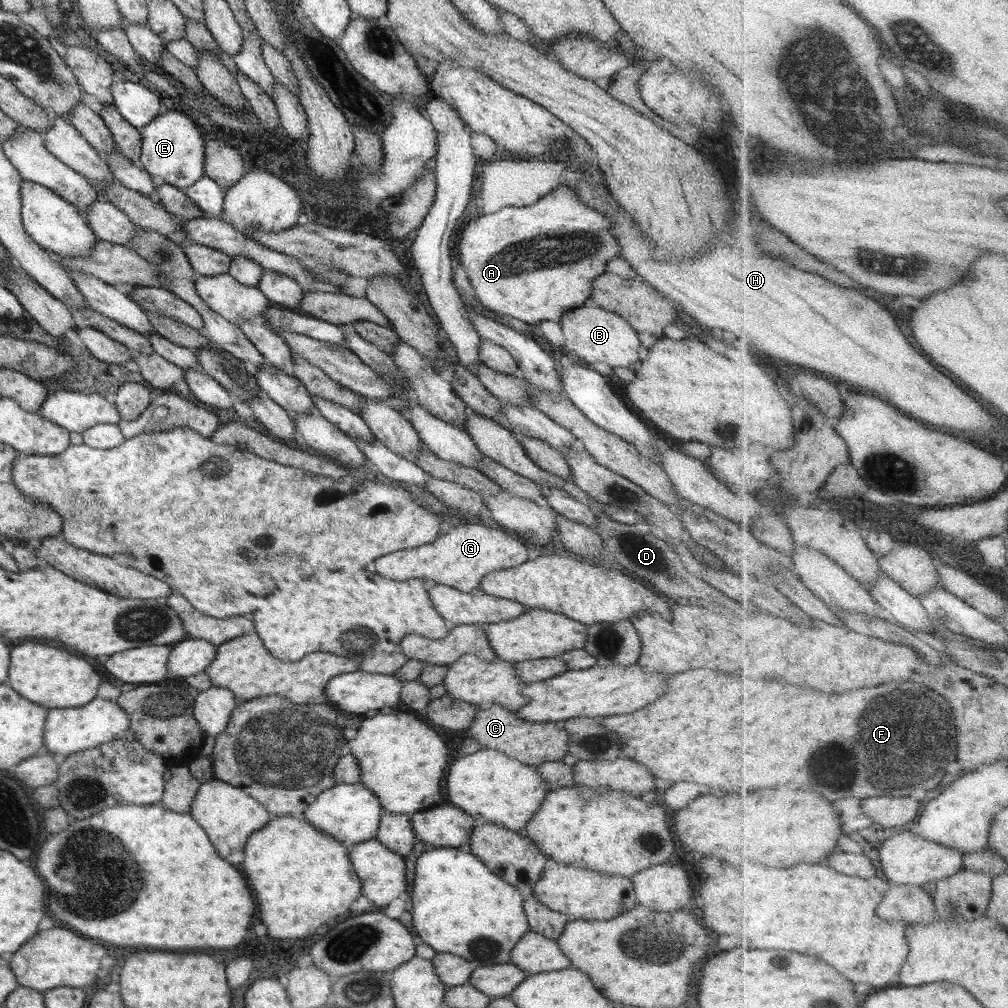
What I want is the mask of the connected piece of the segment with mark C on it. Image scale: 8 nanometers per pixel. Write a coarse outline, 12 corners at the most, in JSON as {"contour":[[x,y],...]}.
{"contour":[[498,705],[466,728],[480,750],[528,765],[568,754],[562,723],[524,721]]}

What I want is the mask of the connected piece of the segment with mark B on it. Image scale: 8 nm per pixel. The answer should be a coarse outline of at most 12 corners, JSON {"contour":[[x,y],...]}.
{"contour":[[598,305],[566,311],[563,348],[584,362],[634,366],[637,330]]}

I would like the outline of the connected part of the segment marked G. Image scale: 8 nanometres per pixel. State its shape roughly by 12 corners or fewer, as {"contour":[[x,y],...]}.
{"contour":[[462,522],[434,542],[371,565],[395,581],[434,581],[465,593],[520,566],[518,533]]}

